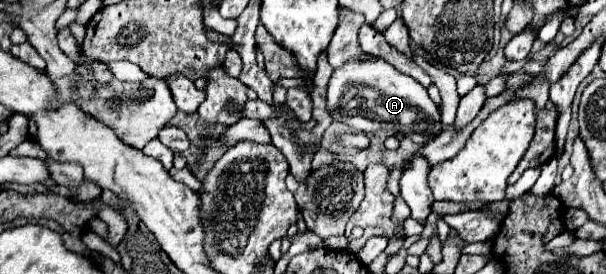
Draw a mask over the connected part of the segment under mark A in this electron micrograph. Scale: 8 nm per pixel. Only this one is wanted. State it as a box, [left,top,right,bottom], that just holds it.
[327,58,443,144]

